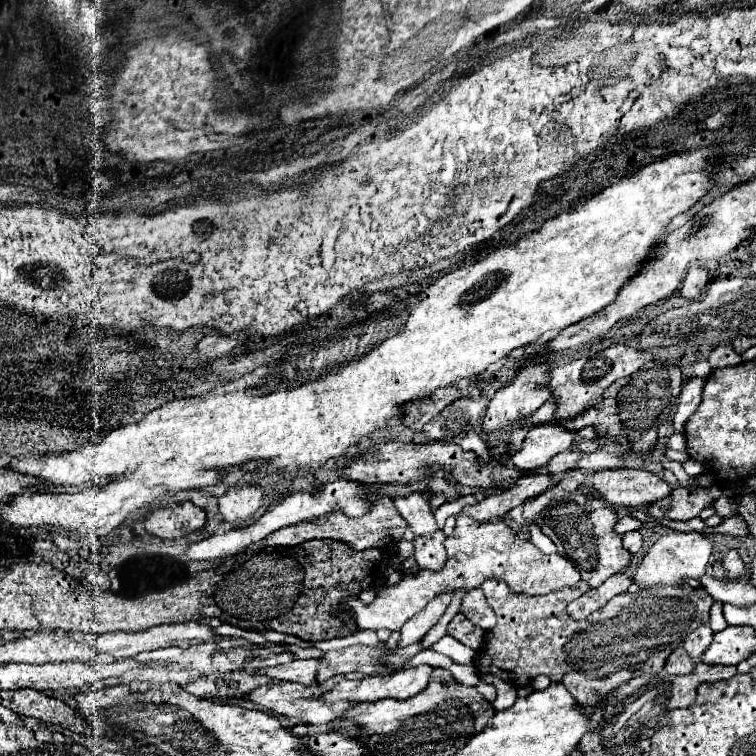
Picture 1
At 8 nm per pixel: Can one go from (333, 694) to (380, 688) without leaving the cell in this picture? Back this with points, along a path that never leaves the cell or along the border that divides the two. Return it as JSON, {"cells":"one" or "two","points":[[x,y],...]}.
{"cells":"one","points":[[361,692]]}

